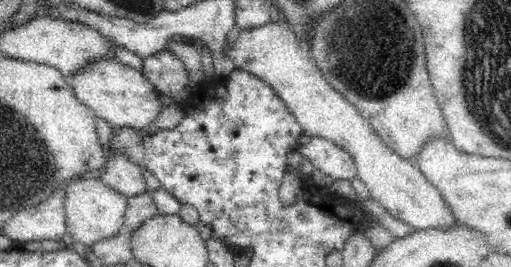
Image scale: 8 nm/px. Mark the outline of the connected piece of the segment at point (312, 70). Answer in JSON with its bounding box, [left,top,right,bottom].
[224,19,458,231]

